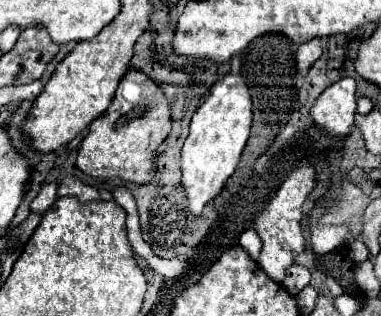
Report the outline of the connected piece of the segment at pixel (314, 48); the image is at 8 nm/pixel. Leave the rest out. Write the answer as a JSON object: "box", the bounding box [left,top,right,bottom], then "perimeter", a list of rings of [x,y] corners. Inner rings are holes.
{"box":[297,40,323,72],"perimeter":[[[311,40],[307,44],[301,44],[297,48],[297,68],[303,70],[303,72],[307,72],[311,68],[311,64],[321,56],[321,52],[323,50],[321,50],[319,40]]]}

